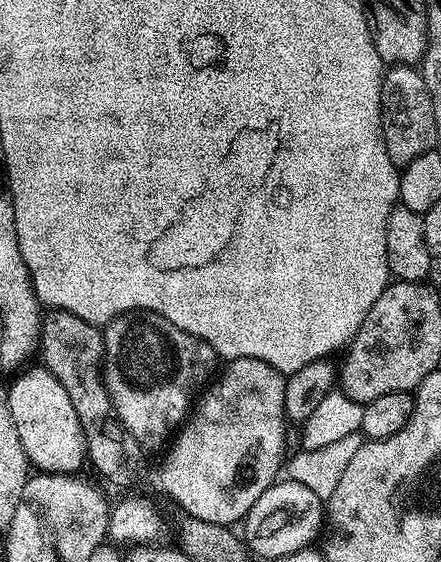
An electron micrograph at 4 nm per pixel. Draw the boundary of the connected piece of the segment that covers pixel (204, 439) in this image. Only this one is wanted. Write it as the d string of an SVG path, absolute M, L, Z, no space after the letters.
M238 358L227 361L215 379L203 389L190 415L175 433L171 441L172 449L165 454L164 465L160 468L160 484L165 494L185 512L185 517L211 524L239 525L247 517L254 502L262 498L271 484L277 483L286 456L284 382L285 377L274 370L274 366L258 358Z

